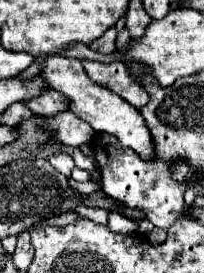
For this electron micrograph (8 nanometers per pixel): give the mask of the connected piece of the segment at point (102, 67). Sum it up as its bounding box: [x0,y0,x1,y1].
[81,60,149,108]

